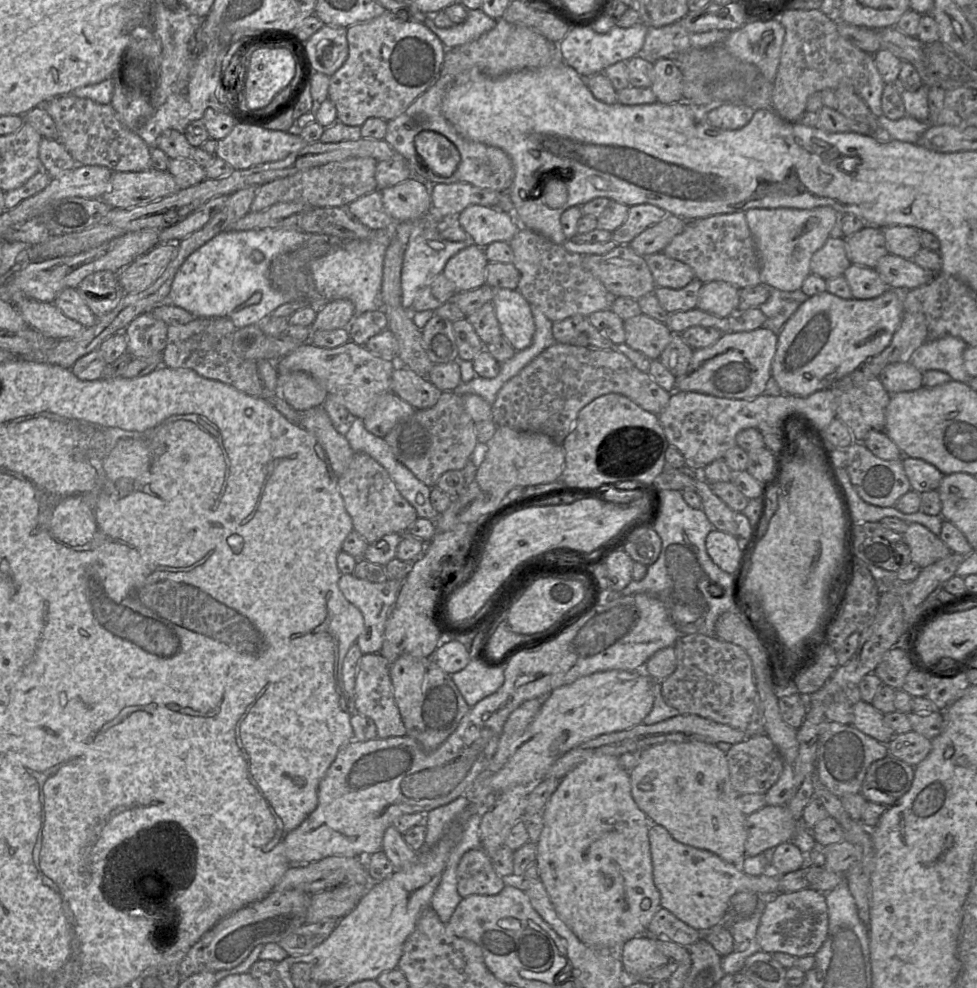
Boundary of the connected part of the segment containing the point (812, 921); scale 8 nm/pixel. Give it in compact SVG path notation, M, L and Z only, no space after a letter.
M806 888L796 892L778 893L765 900L765 909L757 931L761 951L787 953L794 957L815 955L828 934L826 893Z

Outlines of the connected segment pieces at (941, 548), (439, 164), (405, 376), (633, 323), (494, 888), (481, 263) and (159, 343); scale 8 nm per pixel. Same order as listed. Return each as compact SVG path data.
M907 523L908 528L903 534L910 549L910 560L926 568L951 554L945 543L925 526L918 523Z
M422 131L415 136L414 144L418 155L432 173L447 178L457 169L460 154L455 145L442 134Z
M396 365L392 372L390 391L409 403L415 410L431 408L442 394L442 391L426 377L399 365Z
M643 313L624 322L625 344L651 360L659 359L673 333L666 326Z
M482 847L465 853L457 868L457 891L462 898L472 894L496 895L508 882L495 872Z
M470 242L447 261L442 273L454 284L456 292L473 290L486 284L488 263L484 248Z
M145 312L134 318L123 331L127 338L126 352L134 358L160 354L167 342L168 324Z

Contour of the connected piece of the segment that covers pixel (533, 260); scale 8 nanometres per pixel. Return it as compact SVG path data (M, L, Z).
M520 227L509 245L514 255L512 264L520 274L517 290L551 321L564 320L574 315L588 317L596 311L611 309L616 296L583 266L583 256L580 254L571 254L562 245L524 227Z

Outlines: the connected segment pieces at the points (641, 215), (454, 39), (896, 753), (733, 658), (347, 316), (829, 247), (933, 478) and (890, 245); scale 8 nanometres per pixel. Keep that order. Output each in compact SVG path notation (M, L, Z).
M652 204L631 206L625 222L612 233L612 241L618 245L629 245L636 236L663 220L667 215L664 209Z
M481 8L467 10L466 20L449 28L435 25L432 32L442 41L446 49L461 46L477 40L481 35L494 28L496 20L486 15Z
M913 730L895 735L886 745L889 755L913 767L922 762L932 749L931 740Z
M693 633L680 636L675 645L676 669L661 682L665 702L681 714L692 714L729 725L743 731L748 737L765 735L764 715L754 683L753 666L749 655L739 645L716 636Z
M333 300L327 302L318 311L310 329L311 331L315 331L348 328L353 319L354 304L350 300Z
M829 237L825 244L813 254L810 270L812 274L827 280L843 276L850 265L844 238Z
M904 456L901 457L901 462L911 490L920 494L938 491L944 475L935 466L921 459Z
M894 225L882 228L888 253L912 259L923 247L919 231L912 226Z

